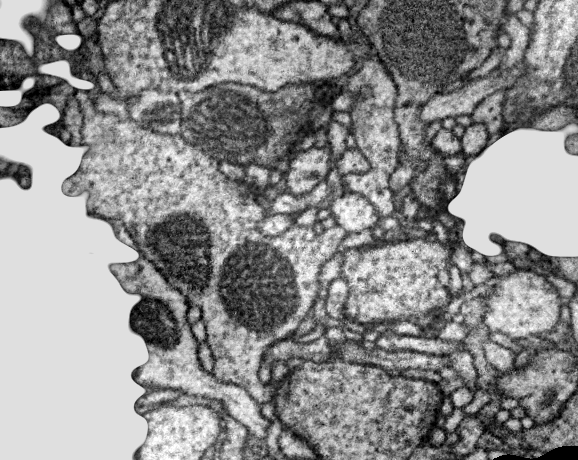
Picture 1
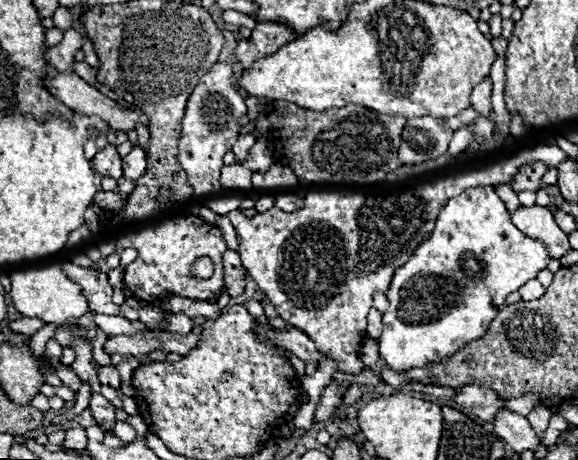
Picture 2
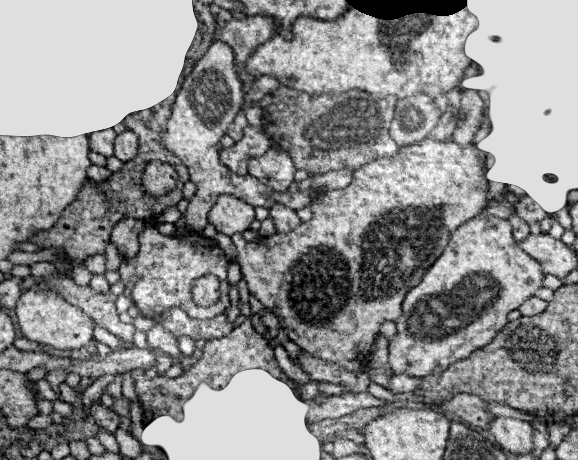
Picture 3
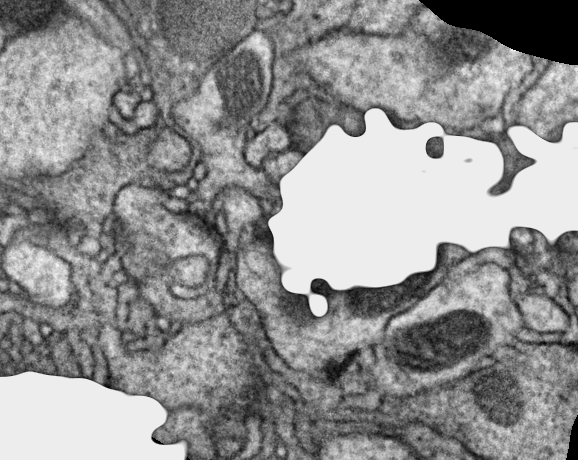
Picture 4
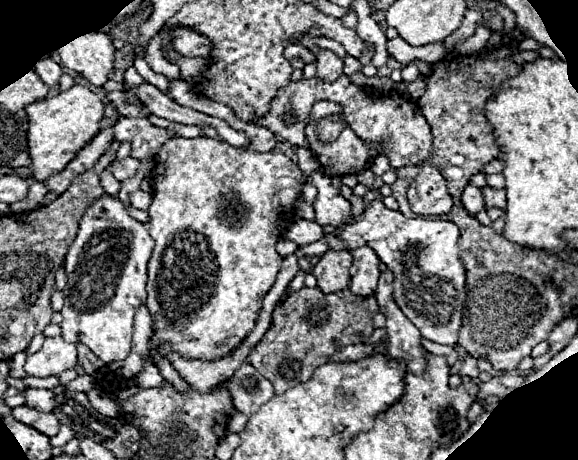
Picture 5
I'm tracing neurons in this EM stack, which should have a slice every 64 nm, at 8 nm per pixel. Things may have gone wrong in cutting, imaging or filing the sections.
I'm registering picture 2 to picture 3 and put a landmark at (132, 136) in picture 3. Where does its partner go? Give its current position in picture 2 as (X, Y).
(137, 156)

